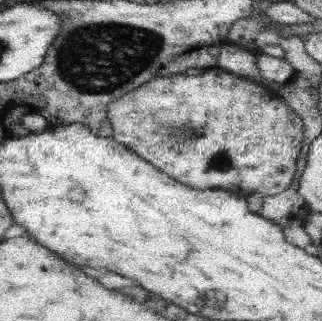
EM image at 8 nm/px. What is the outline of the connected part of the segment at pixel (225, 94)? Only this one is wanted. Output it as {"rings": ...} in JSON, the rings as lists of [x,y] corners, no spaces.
{"rings":[[[217,66],[204,69],[197,75],[181,72],[153,78],[109,102],[105,106],[105,115],[113,128],[109,138],[129,147],[163,174],[195,190],[223,188],[240,198],[249,194],[273,196],[289,187],[301,150],[302,124],[293,109],[265,85],[231,75]]]}

